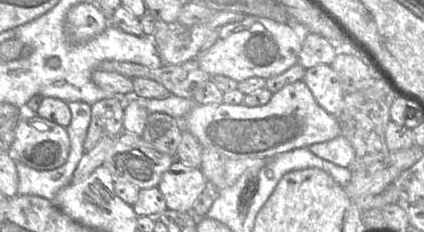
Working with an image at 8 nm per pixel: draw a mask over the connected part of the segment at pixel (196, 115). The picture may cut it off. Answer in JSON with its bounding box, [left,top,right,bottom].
[182,80,341,159]

